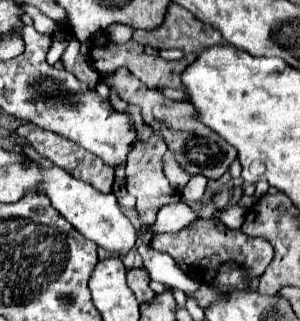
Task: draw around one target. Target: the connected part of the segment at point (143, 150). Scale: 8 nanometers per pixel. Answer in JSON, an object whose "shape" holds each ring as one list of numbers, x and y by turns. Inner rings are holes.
{"shape":[[110,90,109,99,111,104,113,104,119,112,131,116,131,120,135,122,133,128,135,128,137,138,135,138,135,142,133,142,133,146,131,146,131,152,129,152,127,160,127,168,125,168,125,176,127,176,127,190,129,190,129,194,133,194,135,200,137,200,139,220,141,220,143,224,147,224,147,226,153,226,153,222,155,222,155,214,159,212,161,206,171,204,171,202,179,202,179,200,181,200,179,192,171,188,169,180,165,178,165,174,163,174,163,170,161,170,161,156,165,154,167,146,165,146,163,138,155,136,153,130,147,128,138,106,131,106,123,102,114,90]]}

